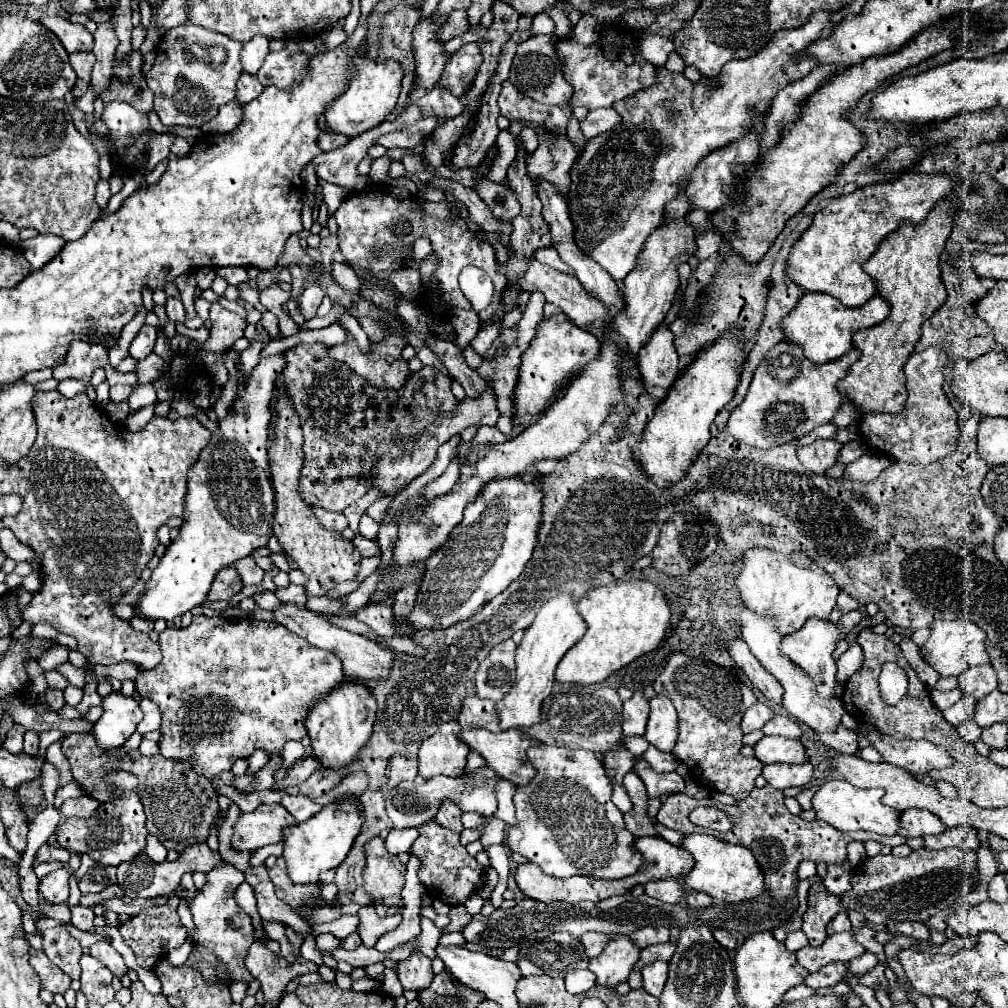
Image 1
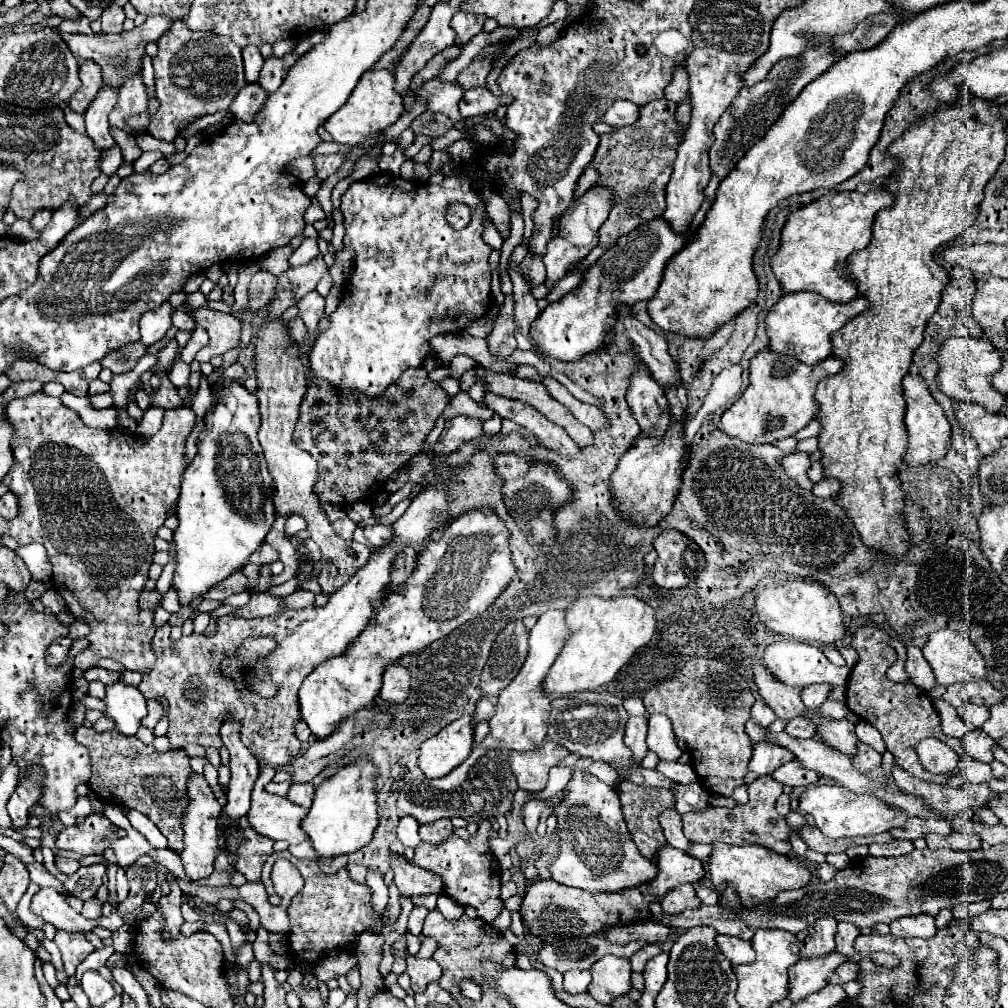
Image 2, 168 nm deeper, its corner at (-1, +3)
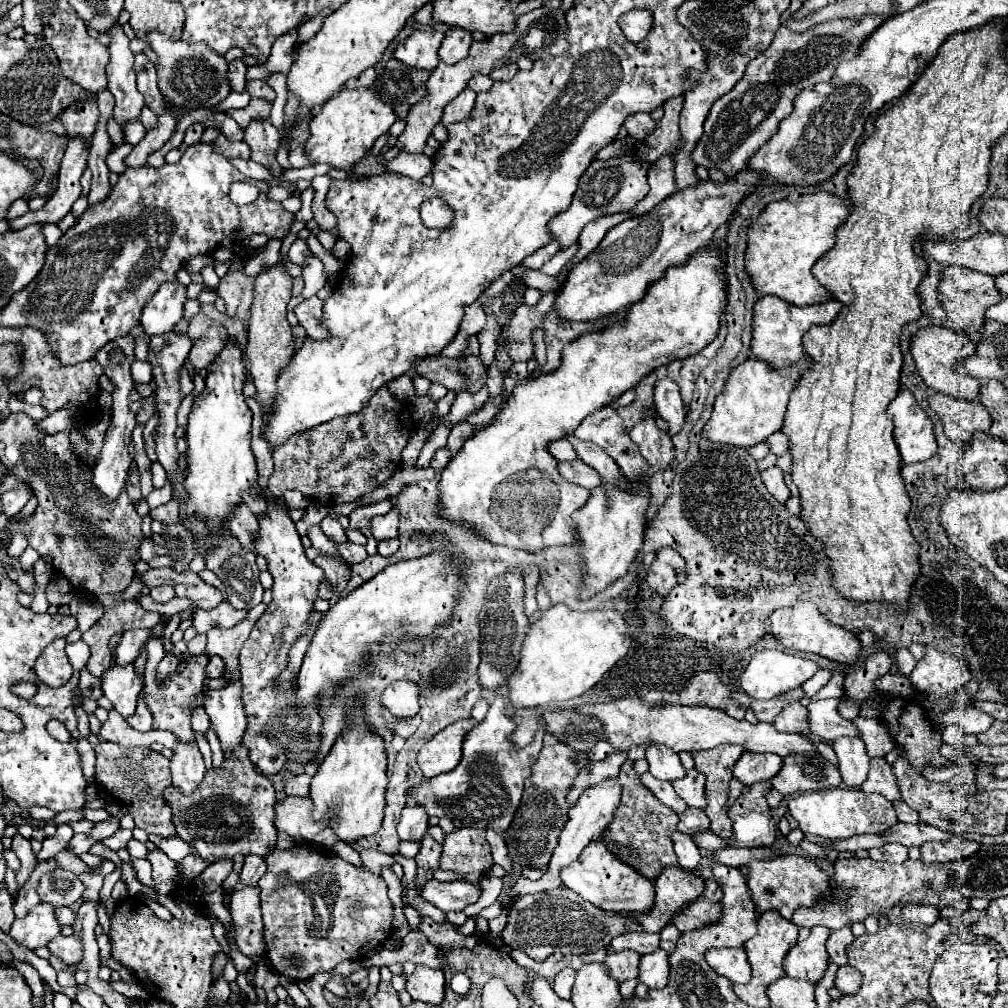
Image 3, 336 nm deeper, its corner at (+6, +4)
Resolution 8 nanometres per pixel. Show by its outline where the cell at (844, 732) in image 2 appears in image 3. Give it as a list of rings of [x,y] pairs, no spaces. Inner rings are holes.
[[[839,737],[833,741],[833,749],[839,759],[839,771],[847,785],[859,787],[869,771],[869,755],[865,743],[859,737]]]

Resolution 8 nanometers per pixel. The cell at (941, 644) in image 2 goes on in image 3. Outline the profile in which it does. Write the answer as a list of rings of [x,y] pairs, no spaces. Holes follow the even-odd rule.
[[[927,643],[927,653],[917,663],[911,673],[911,683],[915,689],[945,697],[955,693],[971,679],[967,661],[961,661],[949,653],[939,651],[933,643]]]

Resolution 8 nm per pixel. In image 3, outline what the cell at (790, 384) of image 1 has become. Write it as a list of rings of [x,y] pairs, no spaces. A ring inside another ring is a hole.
[[[749,357],[741,365],[737,365],[725,385],[725,391],[715,399],[711,419],[705,423],[703,433],[711,441],[717,443],[729,443],[729,445],[741,445],[741,447],[753,447],[761,441],[765,441],[769,435],[781,431],[785,421],[785,409],[789,403],[791,391],[797,387],[801,375],[805,369],[809,369],[813,361],[809,357],[801,359],[801,363],[789,367],[789,369],[773,369],[769,363]]]

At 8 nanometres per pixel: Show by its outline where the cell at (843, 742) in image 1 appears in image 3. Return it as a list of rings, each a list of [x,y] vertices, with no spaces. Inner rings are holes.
[[[873,757],[869,763],[871,763],[869,773],[867,773],[865,783],[861,783],[861,789],[865,793],[877,791],[877,793],[885,795],[889,801],[901,799],[897,783],[895,783],[895,775],[891,773],[891,765],[883,757]]]

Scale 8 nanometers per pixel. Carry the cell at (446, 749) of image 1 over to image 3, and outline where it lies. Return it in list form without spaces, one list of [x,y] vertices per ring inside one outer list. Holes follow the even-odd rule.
[[[475,719],[455,721],[421,747],[417,755],[417,763],[427,779],[437,777],[457,767],[461,759],[461,743],[467,731],[471,731],[475,725],[477,725]]]

